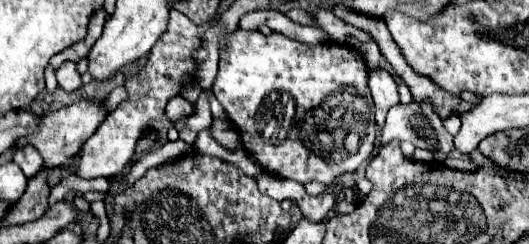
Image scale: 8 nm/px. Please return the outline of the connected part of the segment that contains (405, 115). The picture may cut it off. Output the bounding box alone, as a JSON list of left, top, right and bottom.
[382,103,454,163]

